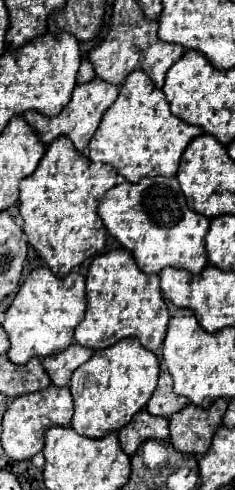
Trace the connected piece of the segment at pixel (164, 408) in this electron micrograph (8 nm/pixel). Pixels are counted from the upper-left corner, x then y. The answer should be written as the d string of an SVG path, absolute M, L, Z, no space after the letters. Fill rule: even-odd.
M160 363L160 381L158 381L158 387L156 387L154 395L150 397L150 401L146 405L146 411L152 413L152 415L168 419L170 415L174 415L176 411L180 411L186 405L188 405L188 399L174 393L172 375L168 373L166 365Z

